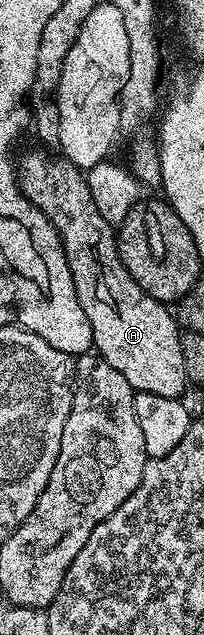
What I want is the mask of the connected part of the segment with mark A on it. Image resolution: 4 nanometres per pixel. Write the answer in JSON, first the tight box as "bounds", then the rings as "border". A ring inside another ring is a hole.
{"bounds":[17,149,188,399],"border":[[[37,149],[17,159],[18,186],[25,198],[37,210],[44,212],[44,216],[48,216],[62,241],[80,308],[84,308],[84,316],[88,316],[88,324],[92,324],[93,349],[99,358],[112,364],[112,368],[116,368],[116,372],[120,372],[120,376],[128,380],[135,392],[181,399],[186,386],[188,387],[188,379],[184,368],[182,334],[171,307],[148,296],[148,292],[144,292],[144,288],[140,288],[140,284],[136,284],[136,280],[132,280],[132,276],[124,268],[118,255],[115,227],[100,214],[99,208],[96,208],[87,175],[73,166],[67,158],[55,156],[50,159],[45,149]]]}

